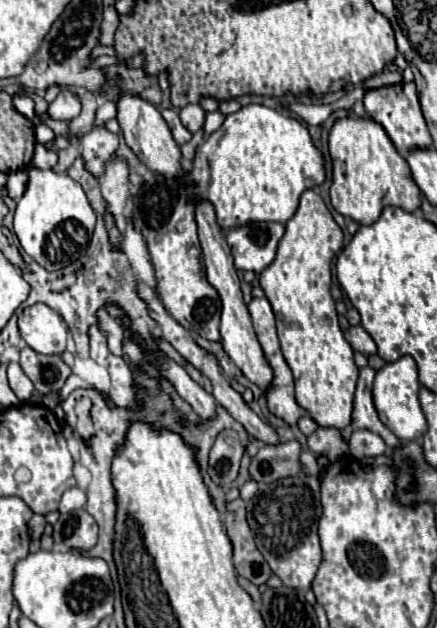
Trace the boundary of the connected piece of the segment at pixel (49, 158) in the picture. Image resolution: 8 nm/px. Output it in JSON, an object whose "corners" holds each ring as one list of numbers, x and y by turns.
{"corners":[[36,144,36,146,38,146,38,152,32,160,32,166,34,168,54,168,56,166,54,164,54,152,48,150,44,144]]}

